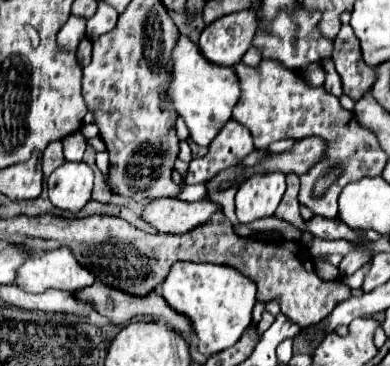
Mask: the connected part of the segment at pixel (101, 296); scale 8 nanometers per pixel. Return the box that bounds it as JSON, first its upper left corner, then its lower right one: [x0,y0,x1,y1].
[74,282,196,342]

